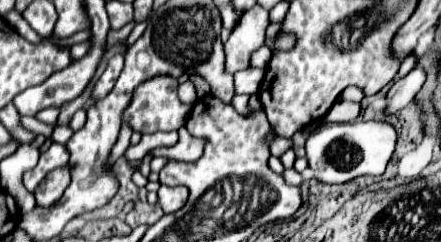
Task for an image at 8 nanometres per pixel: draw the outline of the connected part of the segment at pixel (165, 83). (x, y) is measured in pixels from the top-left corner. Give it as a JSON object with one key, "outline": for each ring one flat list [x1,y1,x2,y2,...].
{"outline":[[158,75,146,83,142,83,136,91,134,91,134,97,132,97,132,103,124,115,124,123,128,123,134,131,140,131,140,133,156,133,156,131,174,131,174,129,180,129,188,115,190,115,190,105,182,103,178,99,178,81,174,77,168,77,168,75]]}

